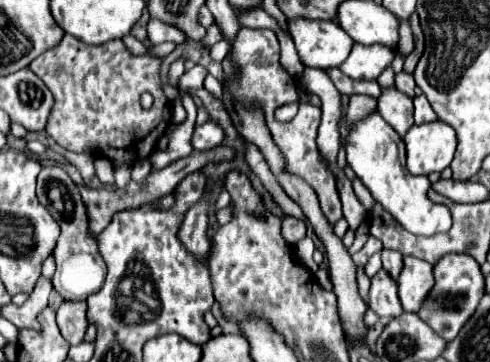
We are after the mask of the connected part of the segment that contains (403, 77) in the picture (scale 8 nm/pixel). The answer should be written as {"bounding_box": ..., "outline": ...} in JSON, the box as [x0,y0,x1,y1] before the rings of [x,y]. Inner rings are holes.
{"bounding_box":[396,72,416,98],"outline":[[[400,72],[400,74],[396,76],[396,88],[398,88],[400,92],[404,92],[406,96],[414,98],[414,88],[416,88],[416,84],[414,84],[414,78],[412,78],[410,74]]]}

